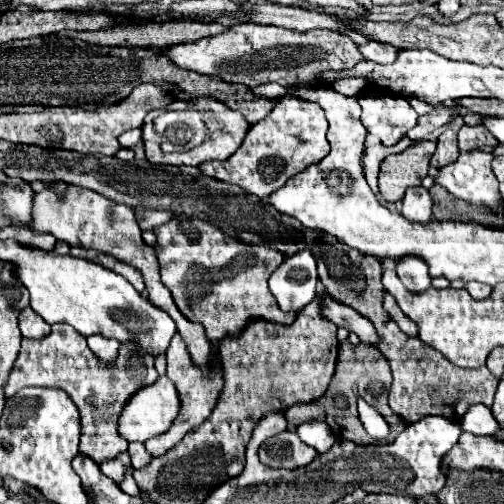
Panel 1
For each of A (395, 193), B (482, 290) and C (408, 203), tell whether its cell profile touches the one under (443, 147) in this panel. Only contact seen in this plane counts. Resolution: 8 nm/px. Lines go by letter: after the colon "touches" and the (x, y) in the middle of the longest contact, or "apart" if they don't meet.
A: touches (430, 156)
B: apart
C: apart

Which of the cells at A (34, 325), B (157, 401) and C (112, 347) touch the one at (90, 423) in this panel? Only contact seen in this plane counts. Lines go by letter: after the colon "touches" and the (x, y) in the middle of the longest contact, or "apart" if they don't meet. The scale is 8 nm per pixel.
A: touches (40, 337)
B: touches (123, 406)
C: touches (99, 359)

